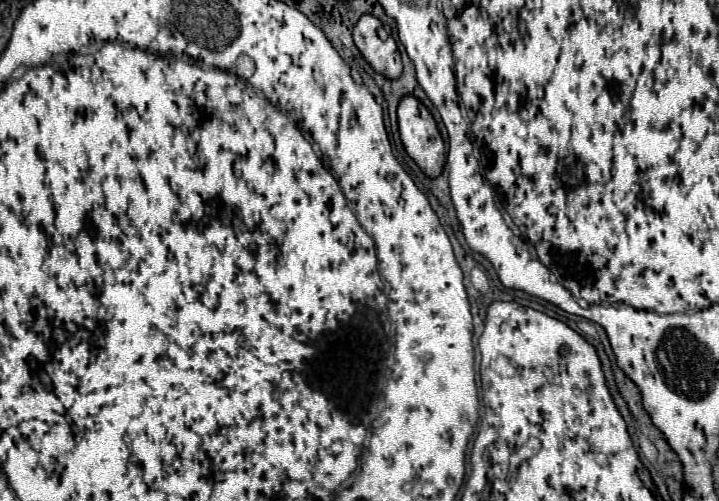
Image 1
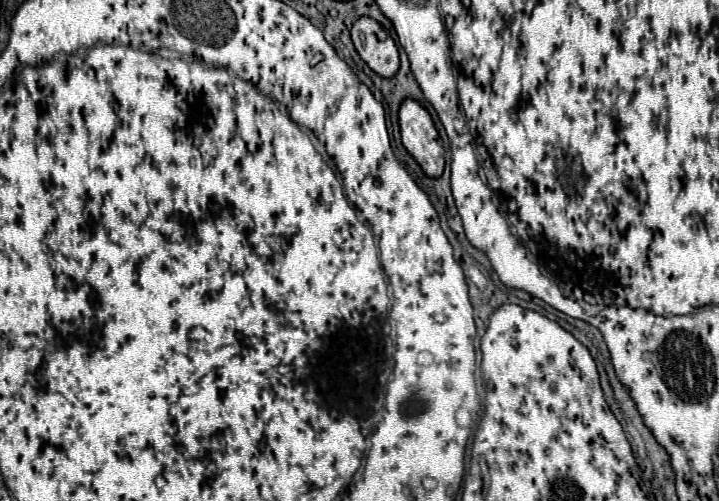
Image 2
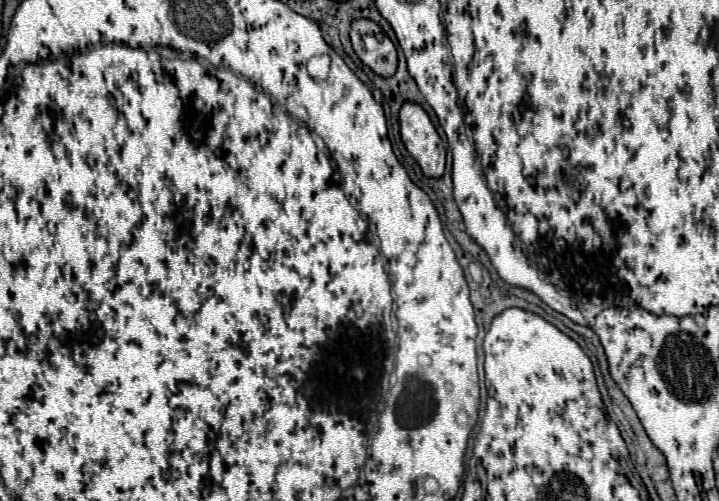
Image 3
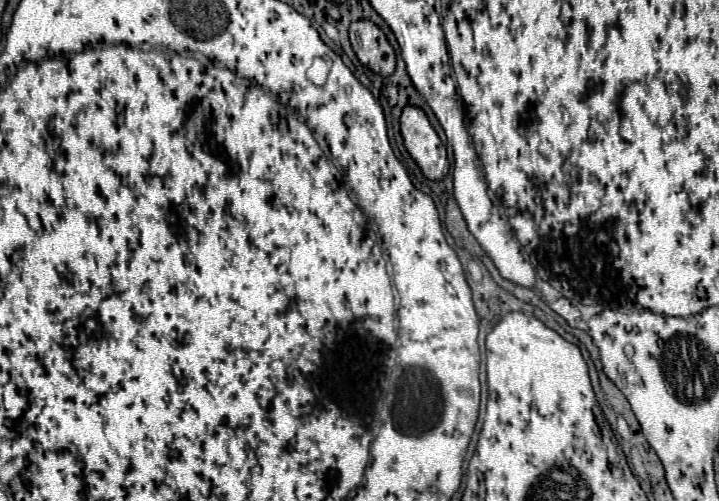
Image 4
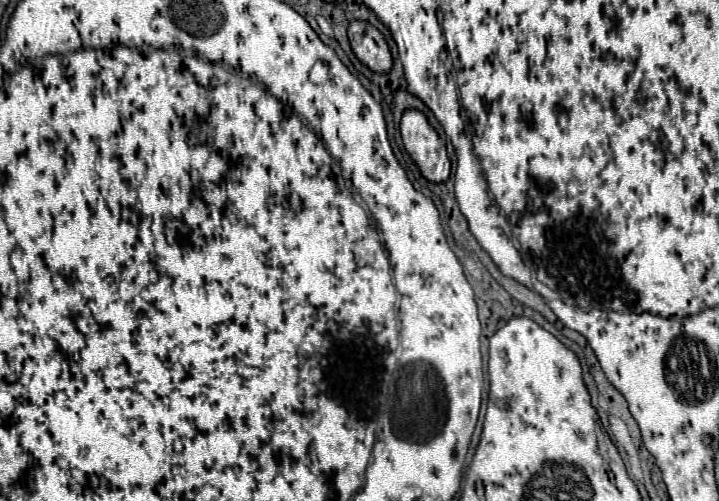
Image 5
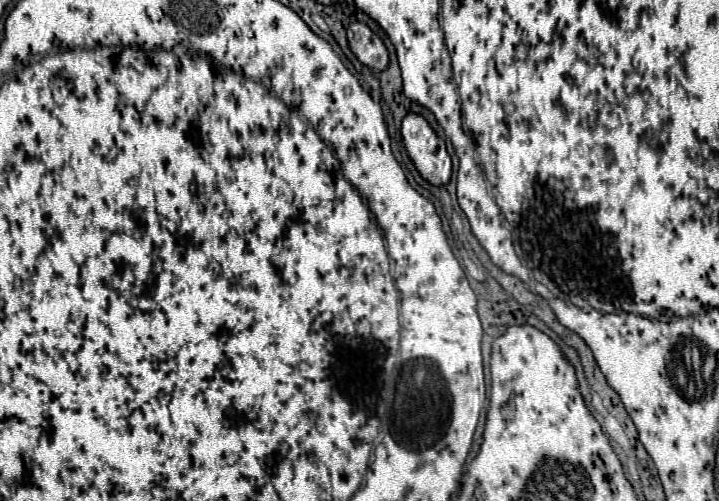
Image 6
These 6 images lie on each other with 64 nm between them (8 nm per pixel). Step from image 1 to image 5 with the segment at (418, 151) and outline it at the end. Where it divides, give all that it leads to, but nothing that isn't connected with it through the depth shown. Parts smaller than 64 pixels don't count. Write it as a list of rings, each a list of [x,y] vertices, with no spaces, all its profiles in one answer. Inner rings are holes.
[[[406,110],[400,122],[406,152],[418,164],[422,176],[430,182],[446,182],[450,176],[450,158],[446,144],[418,110]]]

